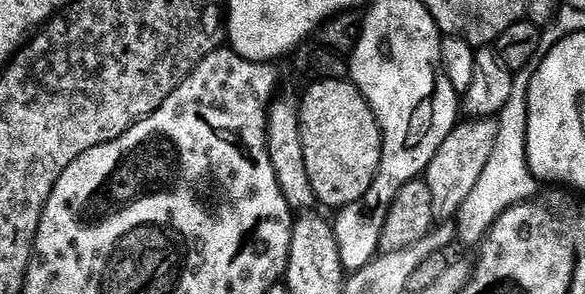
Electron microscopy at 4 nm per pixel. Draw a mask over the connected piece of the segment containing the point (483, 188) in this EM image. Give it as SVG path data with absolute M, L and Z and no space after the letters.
M517 85L509 97L506 107L500 112L497 145L489 159L481 178L473 187L473 192L462 203L459 210L457 233L462 239L473 245L484 240L484 237L495 226L496 220L509 208L527 202L538 194L539 181L531 171L527 161L528 111L530 108L530 90Z

